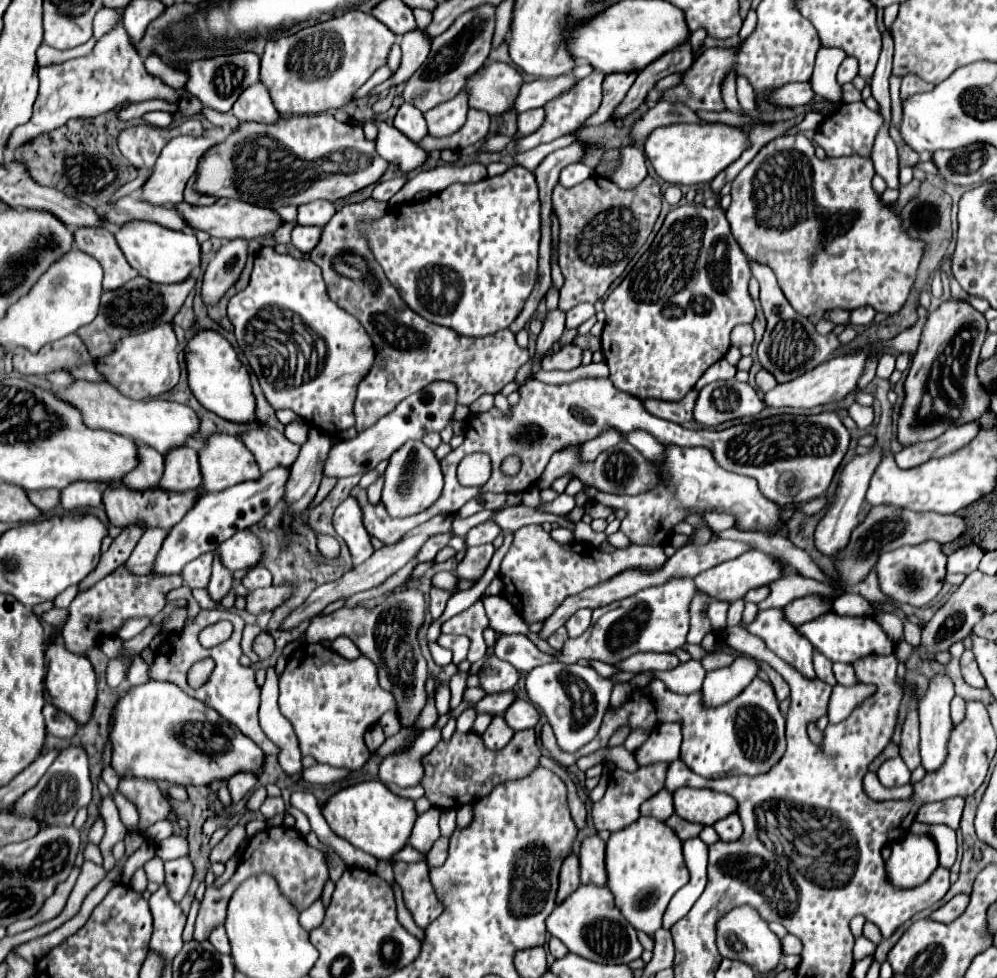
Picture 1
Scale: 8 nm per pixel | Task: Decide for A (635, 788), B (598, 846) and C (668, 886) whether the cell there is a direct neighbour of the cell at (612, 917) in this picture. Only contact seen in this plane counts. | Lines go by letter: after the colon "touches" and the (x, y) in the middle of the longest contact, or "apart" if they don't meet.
A: apart
B: touches (593, 883)
C: touches (619, 908)

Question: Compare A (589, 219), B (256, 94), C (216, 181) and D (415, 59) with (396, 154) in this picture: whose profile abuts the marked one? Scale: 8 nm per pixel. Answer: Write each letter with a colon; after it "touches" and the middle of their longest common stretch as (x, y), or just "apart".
A: apart
B: apart
C: touches (380, 155)
D: apart

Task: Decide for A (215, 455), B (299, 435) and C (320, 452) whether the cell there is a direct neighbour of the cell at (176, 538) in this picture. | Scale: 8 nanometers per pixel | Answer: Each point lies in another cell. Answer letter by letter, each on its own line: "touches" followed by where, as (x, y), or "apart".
A: touches (234, 485)
B: apart
C: touches (287, 483)

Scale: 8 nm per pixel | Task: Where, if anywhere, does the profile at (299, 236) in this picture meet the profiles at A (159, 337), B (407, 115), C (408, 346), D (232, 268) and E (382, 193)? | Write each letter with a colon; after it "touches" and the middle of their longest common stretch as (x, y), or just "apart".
A: apart
B: apart
C: touches (318, 241)
D: apart
E: apart

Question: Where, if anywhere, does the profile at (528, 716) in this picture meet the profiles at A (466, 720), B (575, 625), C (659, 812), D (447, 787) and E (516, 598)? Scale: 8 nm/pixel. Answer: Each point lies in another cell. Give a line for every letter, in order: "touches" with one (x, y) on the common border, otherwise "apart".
A: apart
B: apart
C: apart
D: touches (524, 729)
E: apart

